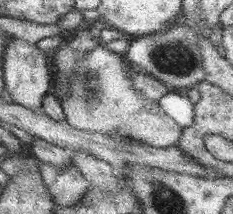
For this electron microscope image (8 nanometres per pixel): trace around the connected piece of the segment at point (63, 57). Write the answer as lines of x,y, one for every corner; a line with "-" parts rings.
71,43
61,45
57,49
56,65
58,67
58,80
60,80
60,86
64,90
64,95
60,99
67,113
67,120
74,127
87,132
98,132
108,135
112,135
112,132
118,132
122,136
132,136
136,141
152,144
162,149
178,146
178,143
184,137
185,129
182,127
182,124
166,113
166,109
162,107
161,102
148,99
146,95
142,95
136,89
136,81
130,75
132,64
126,56
114,53
114,51
108,49
106,43
96,46
96,49
92,49
86,55
76,51

